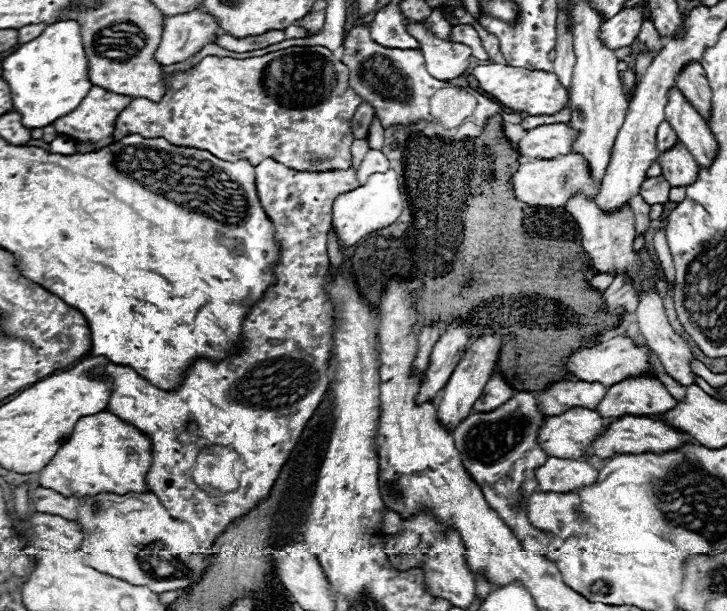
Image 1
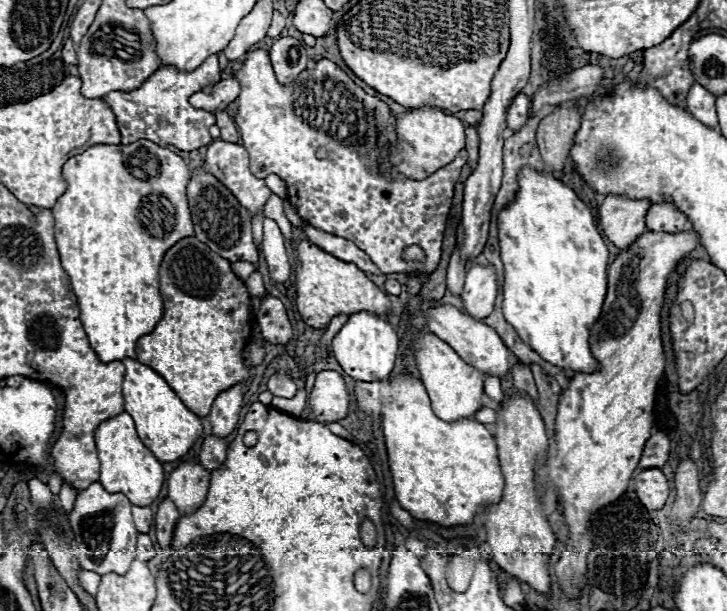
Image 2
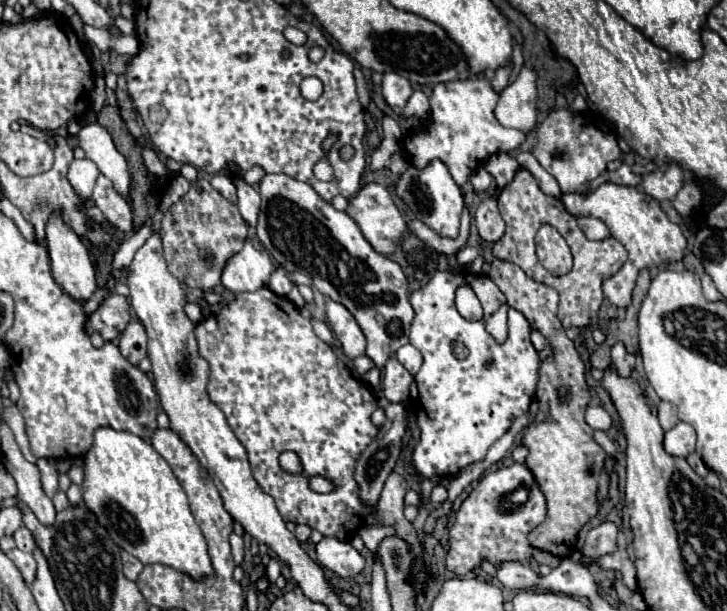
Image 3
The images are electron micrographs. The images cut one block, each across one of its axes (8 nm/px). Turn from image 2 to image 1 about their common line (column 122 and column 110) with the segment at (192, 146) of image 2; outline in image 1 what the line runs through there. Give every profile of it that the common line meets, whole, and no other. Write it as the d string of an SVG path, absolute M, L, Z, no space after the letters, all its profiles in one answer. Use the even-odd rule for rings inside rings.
M92 86L88 96L80 102L80 108L76 108L76 112L70 112L68 116L62 116L60 120L56 120L54 124L56 132L58 136L70 136L74 142L92 142L96 148L104 148L114 142L116 118L132 100L134 100L132 96L122 96L122 94L108 92L100 86Z

